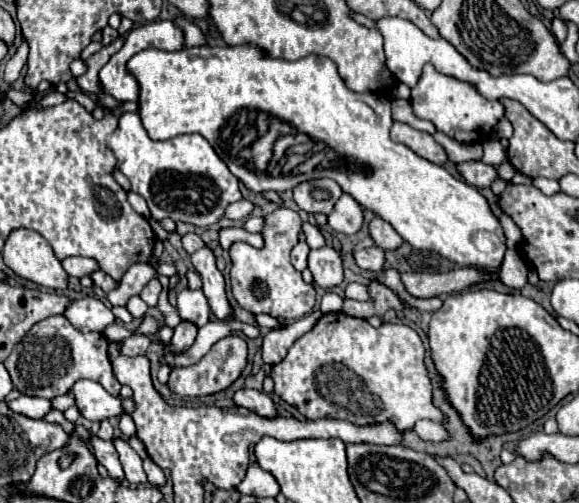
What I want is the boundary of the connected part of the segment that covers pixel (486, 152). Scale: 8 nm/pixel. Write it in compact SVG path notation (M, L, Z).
M491 137L489 141L483 143L483 157L481 157L481 161L487 163L487 165L493 165L493 167L497 167L503 161L507 161L507 153L505 153L505 149L499 143L497 137Z

